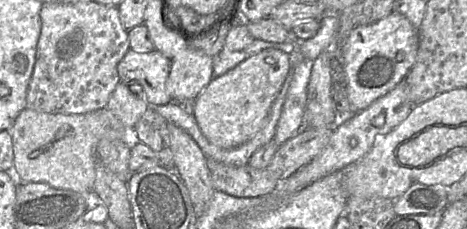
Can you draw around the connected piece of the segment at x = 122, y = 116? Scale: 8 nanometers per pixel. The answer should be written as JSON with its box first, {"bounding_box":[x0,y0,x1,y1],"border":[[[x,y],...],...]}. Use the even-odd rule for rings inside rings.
{"bounding_box":[106,81,148,129],"border":[[[120,81],[111,93],[106,108],[120,120],[123,126],[134,129],[147,110],[148,103],[135,96],[129,86]]]}

